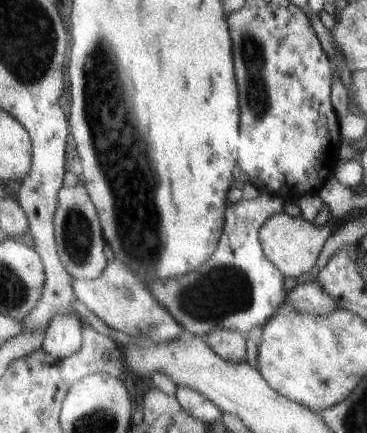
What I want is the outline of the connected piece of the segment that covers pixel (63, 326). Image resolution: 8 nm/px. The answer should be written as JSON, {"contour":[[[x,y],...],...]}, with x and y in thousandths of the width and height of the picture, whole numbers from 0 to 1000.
{"contour":[[[215,727],[163,730],[125,771],[120,808],[166,836],[215,818],[229,801],[229,753]]]}

